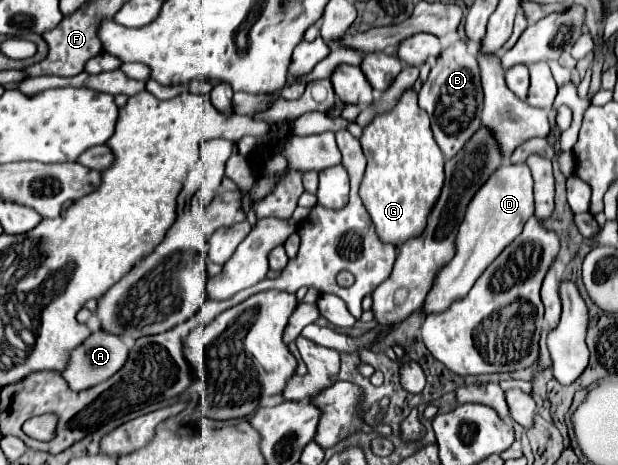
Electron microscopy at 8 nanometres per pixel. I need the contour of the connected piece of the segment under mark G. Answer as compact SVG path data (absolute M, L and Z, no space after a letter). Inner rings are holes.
M408 89L392 111L374 117L374 121L368 127L364 127L360 143L368 159L366 175L360 185L360 199L372 217L376 235L380 237L382 243L392 243L396 247L400 247L408 239L420 237L428 225L428 215L434 209L440 191L444 187L444 155L432 137L428 113L418 107L416 93Z

